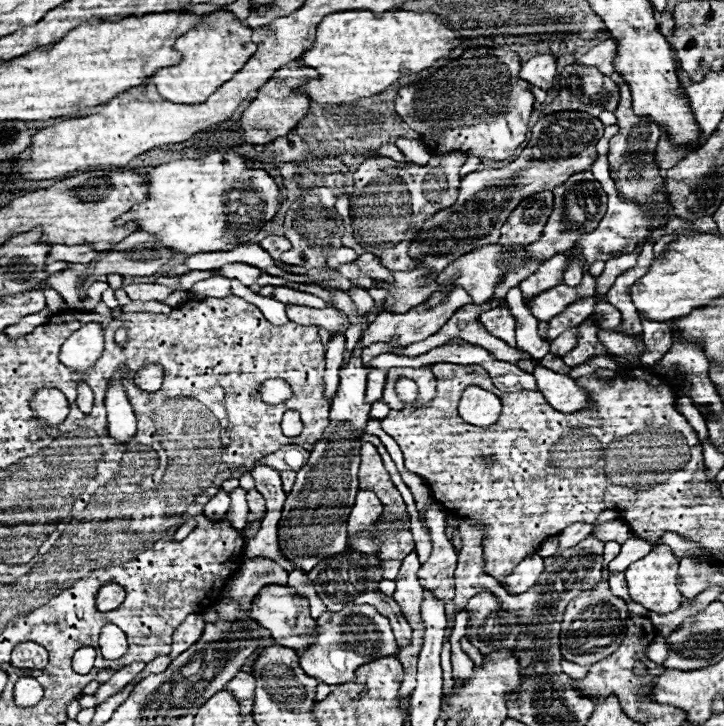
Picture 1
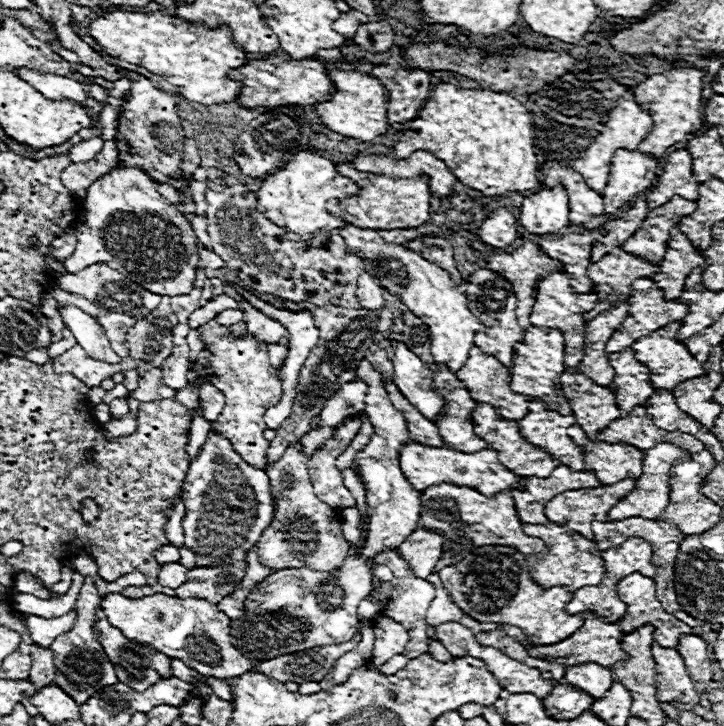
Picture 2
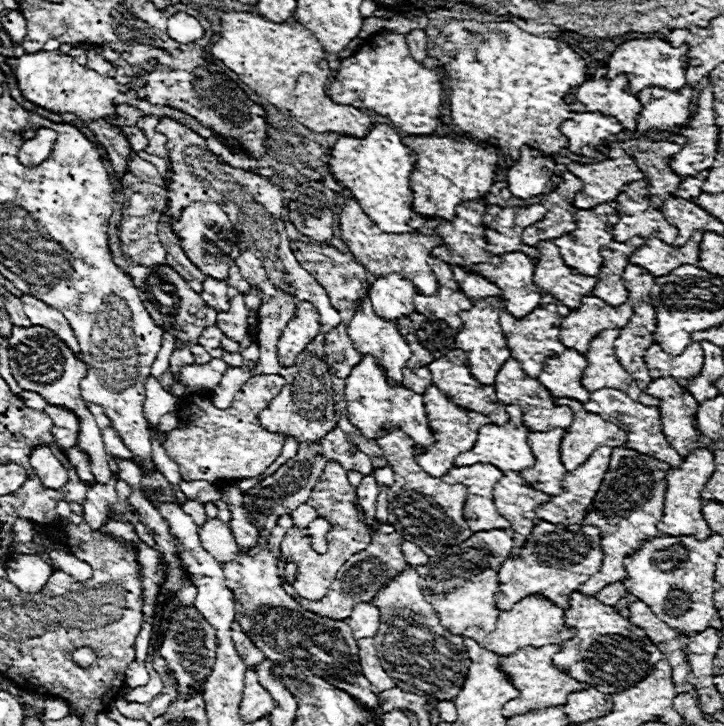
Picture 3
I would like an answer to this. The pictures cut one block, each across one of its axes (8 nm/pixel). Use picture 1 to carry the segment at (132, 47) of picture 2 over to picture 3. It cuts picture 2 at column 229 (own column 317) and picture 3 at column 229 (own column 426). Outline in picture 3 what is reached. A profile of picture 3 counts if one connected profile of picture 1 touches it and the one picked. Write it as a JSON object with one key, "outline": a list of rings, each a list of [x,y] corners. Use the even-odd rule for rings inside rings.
{"outline":[[[226,12],[222,16],[220,40],[210,48],[254,92],[264,96],[282,114],[296,118],[312,132],[340,132],[364,138],[370,132],[370,116],[346,104],[334,104],[326,96],[326,80],[332,70],[320,40],[296,20],[274,24],[256,12]]]}

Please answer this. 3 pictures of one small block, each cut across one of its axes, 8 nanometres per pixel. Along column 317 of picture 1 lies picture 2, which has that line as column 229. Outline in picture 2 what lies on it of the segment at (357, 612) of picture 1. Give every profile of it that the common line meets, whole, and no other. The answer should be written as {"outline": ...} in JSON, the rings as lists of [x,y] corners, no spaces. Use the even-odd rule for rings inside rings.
{"outline":[[[108,594],[104,598],[104,612],[108,616],[108,622],[120,628],[120,632],[124,632],[124,636],[128,636],[130,640],[156,648],[170,658],[178,658],[202,676],[234,678],[254,668],[254,664],[230,644],[230,618],[218,612],[216,606],[208,600],[182,600],[166,594],[154,594],[134,600],[122,594]],[[160,600],[164,600],[166,604],[160,604]]]}

